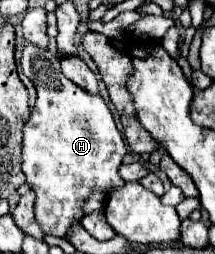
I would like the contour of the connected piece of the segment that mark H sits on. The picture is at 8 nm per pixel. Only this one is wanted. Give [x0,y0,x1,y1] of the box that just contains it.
[21,41,127,237]

